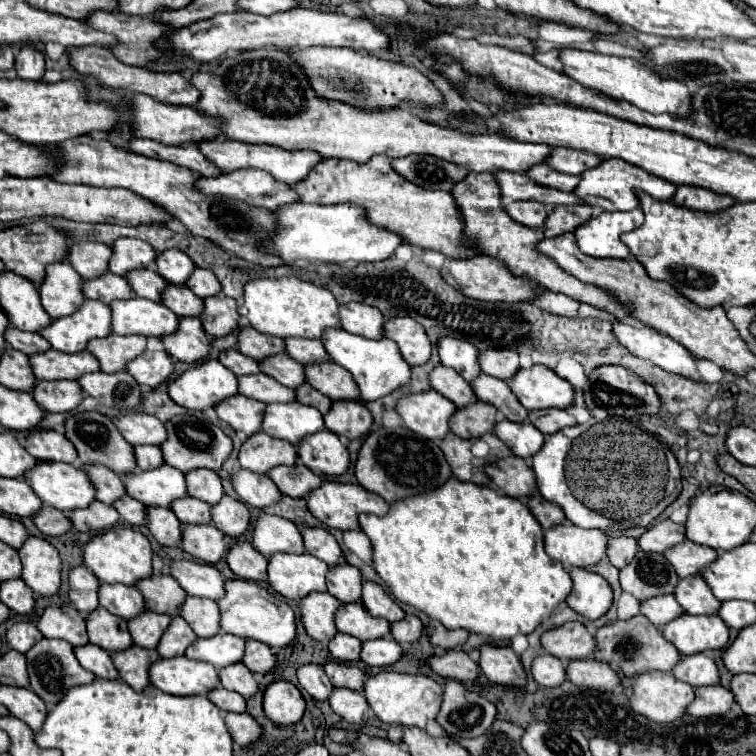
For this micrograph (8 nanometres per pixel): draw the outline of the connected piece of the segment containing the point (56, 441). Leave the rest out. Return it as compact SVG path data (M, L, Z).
M34 430L26 440L26 450L40 462L76 462L78 458L74 444L54 430Z

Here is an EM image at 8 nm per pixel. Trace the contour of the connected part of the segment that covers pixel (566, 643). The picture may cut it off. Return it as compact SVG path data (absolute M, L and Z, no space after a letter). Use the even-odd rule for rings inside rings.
M566 622L542 636L542 648L564 662L594 658L594 646L594 636L580 622Z

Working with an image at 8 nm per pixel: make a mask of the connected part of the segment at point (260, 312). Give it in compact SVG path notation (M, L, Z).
M256 278L244 290L240 316L248 318L250 326L262 334L276 338L322 338L324 330L340 328L338 300L330 290L298 278Z

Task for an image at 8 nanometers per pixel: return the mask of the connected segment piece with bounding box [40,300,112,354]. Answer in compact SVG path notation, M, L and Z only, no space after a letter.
M86 300L78 314L54 320L40 334L60 352L82 352L90 340L112 334L112 310L104 302Z

